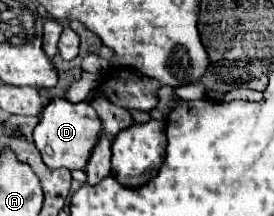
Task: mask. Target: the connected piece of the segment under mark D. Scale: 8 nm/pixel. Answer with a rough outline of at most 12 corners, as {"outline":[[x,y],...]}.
{"outline":[[53,99],[35,127],[51,169],[85,169],[103,135],[89,103]]}

